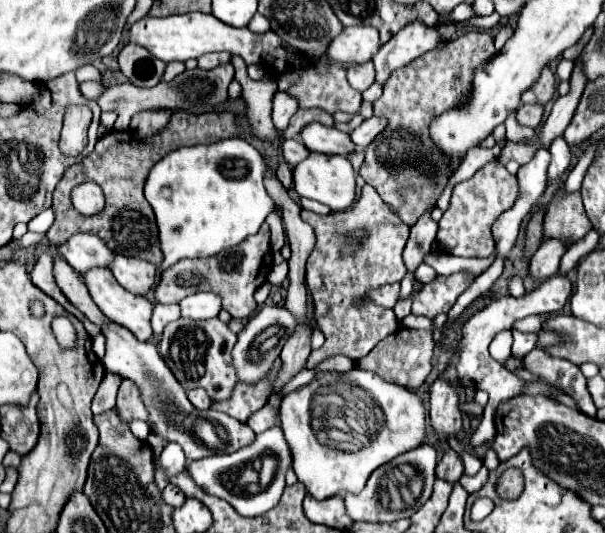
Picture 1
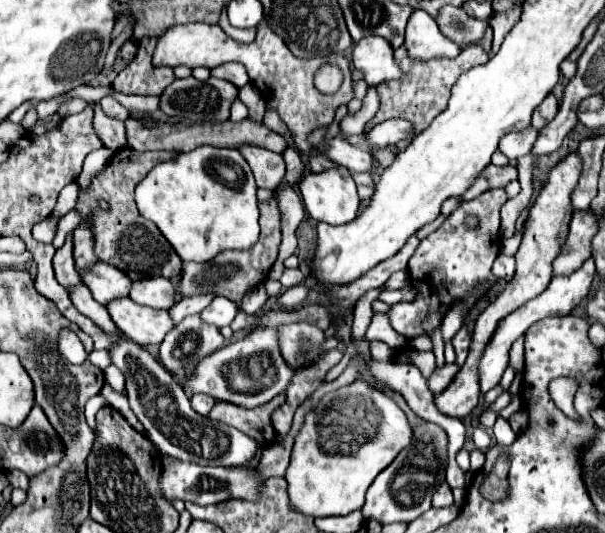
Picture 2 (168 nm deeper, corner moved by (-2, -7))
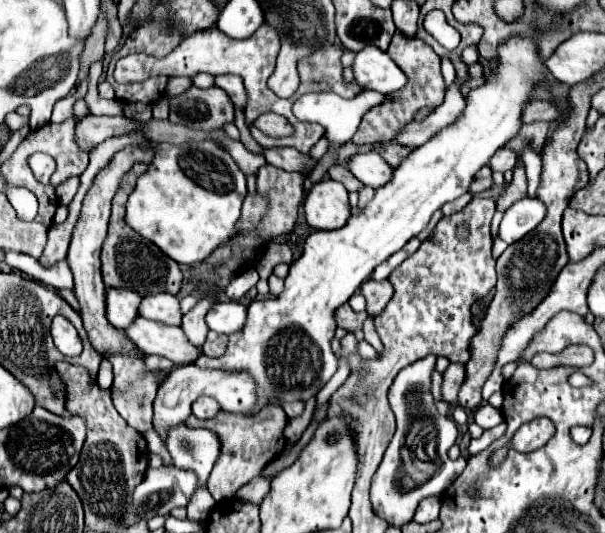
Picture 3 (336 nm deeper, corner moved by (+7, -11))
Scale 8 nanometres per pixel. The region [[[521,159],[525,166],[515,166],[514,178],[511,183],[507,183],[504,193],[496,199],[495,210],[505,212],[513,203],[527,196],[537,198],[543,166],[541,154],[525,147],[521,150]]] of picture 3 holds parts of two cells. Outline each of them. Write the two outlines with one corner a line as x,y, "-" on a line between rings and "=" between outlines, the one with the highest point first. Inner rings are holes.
525,147
521,150
521,159
525,163
525,173
527,175
527,196
537,198
543,166
541,154
536,154
531,148
=
515,166
513,169
514,178
511,183
507,183
506,190
495,202
495,210
505,212
507,209
519,201
527,197
527,175
525,166

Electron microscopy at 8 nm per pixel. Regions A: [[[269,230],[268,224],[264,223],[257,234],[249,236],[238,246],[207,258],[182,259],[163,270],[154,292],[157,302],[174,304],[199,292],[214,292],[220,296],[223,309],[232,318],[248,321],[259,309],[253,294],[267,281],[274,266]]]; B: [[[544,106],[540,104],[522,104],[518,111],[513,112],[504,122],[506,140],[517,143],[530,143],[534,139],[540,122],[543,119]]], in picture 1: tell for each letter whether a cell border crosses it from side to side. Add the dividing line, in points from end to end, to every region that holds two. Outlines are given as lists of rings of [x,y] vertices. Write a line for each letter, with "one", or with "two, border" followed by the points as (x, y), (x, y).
A: one
B: two, border (516, 112), (515, 119), (521, 125), (536, 130)

